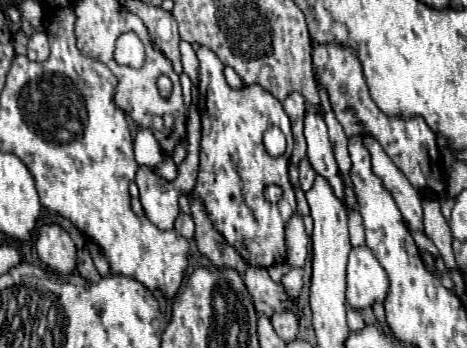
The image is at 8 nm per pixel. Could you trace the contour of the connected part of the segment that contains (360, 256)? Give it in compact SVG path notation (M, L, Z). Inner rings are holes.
M352 248L348 258L348 286L346 302L354 310L372 308L374 302L382 302L388 292L388 276L372 252L362 248Z

